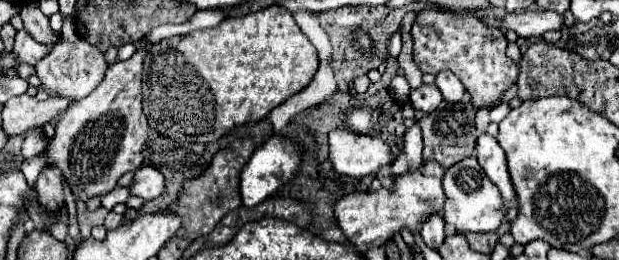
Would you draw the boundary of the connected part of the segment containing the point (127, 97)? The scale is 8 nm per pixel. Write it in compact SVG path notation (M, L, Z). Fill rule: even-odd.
M136 51L128 61L116 61L106 69L104 81L84 99L74 101L60 121L44 153L22 163L26 183L34 187L44 167L54 167L68 181L72 193L82 199L110 193L126 171L134 171L142 161L142 149L148 139L148 121L142 113L140 79L146 51Z

